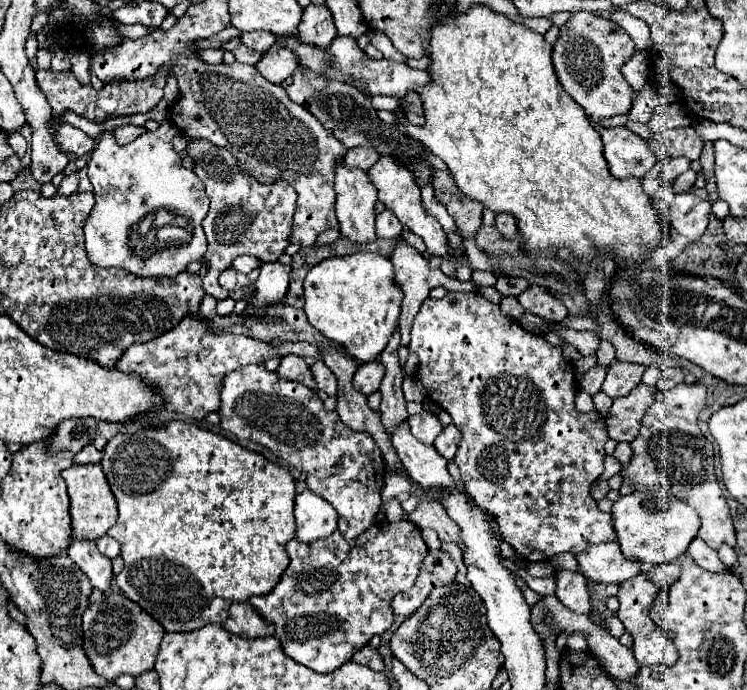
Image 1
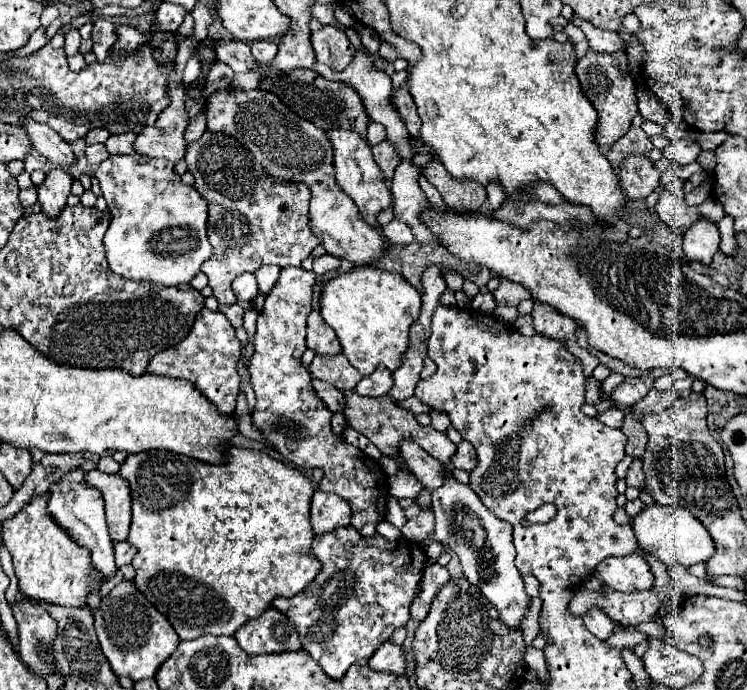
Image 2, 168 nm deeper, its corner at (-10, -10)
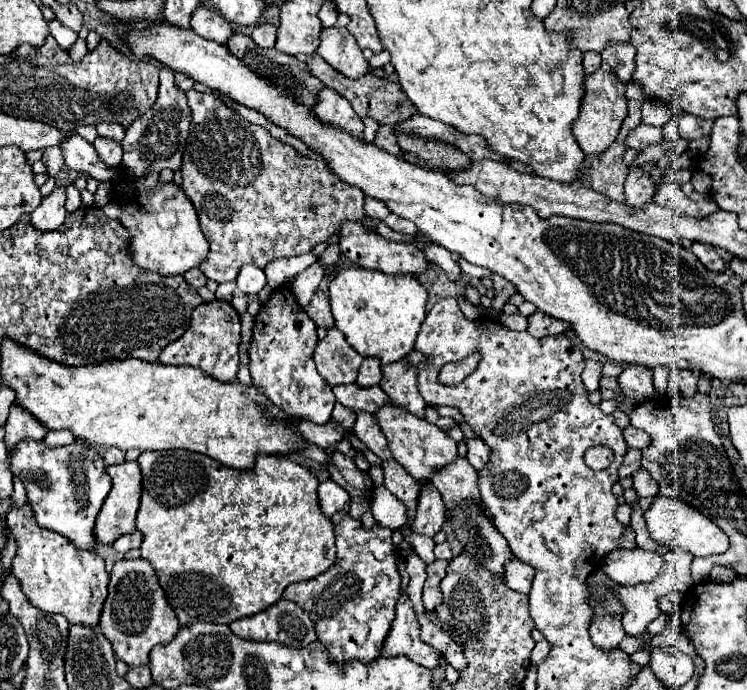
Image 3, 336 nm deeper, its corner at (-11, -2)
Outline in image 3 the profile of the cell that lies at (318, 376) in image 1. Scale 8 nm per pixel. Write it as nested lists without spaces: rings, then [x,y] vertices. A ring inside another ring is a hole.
[[[389,402],[385,404],[385,408],[375,410],[375,420],[381,428],[381,432],[385,434],[387,442],[389,442],[389,450],[393,454],[393,458],[415,478],[415,480],[427,480],[429,474],[449,462],[453,462],[457,458],[457,442],[443,430],[439,430],[435,424],[411,416],[407,412],[403,412],[403,408],[399,408],[397,404]]]

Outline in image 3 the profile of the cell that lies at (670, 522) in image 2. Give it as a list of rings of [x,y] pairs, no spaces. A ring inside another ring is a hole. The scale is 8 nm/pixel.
[[[657,496],[651,504],[651,508],[645,510],[643,518],[647,522],[647,530],[649,530],[651,538],[667,550],[679,546],[679,548],[685,548],[687,552],[691,552],[693,556],[713,556],[713,554],[721,554],[729,548],[729,540],[727,540],[725,532],[721,528],[717,528],[715,524],[711,524],[711,520],[707,516],[703,516],[701,512],[697,512],[695,508],[687,506],[681,500]]]

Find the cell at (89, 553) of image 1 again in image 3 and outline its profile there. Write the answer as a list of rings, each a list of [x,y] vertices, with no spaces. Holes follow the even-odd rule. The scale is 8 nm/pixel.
[[[25,440],[9,456],[9,464],[11,464],[11,472],[17,474],[25,484],[27,500],[33,506],[35,520],[39,526],[63,534],[79,550],[95,548],[95,532],[93,532],[95,516],[99,516],[99,508],[103,506],[103,500],[107,498],[107,494],[111,490],[111,478],[105,472],[105,462],[103,462],[101,454],[97,454],[91,446],[87,446],[81,440],[75,440],[73,444],[61,446],[61,448],[47,448],[43,442]]]

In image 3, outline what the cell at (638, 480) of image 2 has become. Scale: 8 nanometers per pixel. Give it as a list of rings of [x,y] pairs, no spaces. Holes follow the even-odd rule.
[[[639,468],[639,472],[633,474],[633,488],[637,496],[657,496],[657,484],[651,478],[651,474],[645,468]]]

